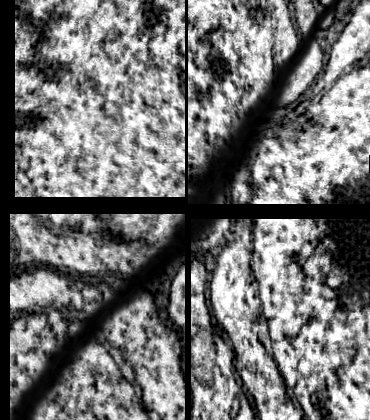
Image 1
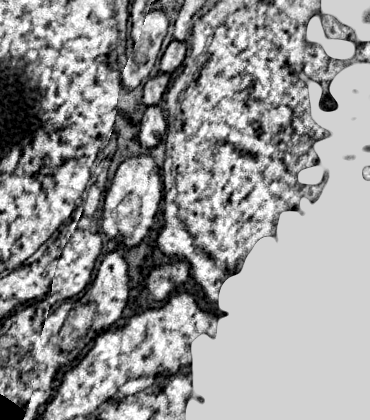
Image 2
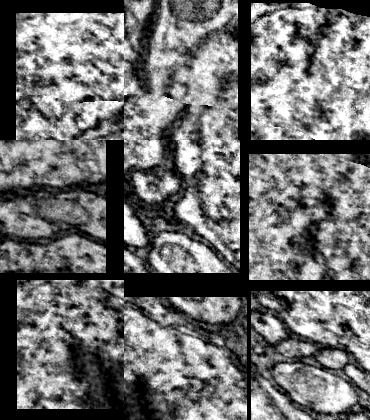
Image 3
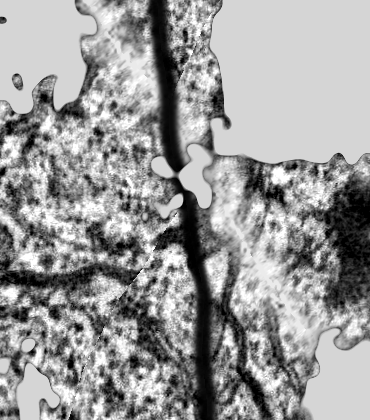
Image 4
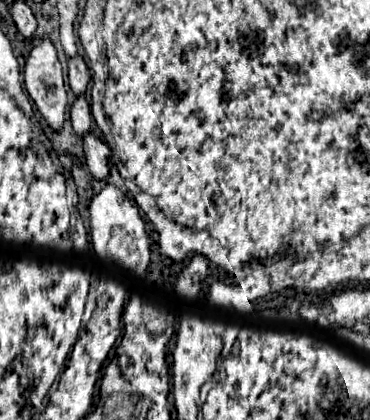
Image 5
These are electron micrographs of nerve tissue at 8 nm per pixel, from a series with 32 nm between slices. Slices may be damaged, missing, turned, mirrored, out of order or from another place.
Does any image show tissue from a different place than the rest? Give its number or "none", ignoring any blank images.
none

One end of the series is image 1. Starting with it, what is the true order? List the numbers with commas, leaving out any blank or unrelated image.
1, 5, 2, 4, 3

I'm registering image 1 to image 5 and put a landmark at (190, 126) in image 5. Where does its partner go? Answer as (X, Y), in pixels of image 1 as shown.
(213, 107)

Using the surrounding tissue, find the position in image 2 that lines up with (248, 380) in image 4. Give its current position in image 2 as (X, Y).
(30, 300)

